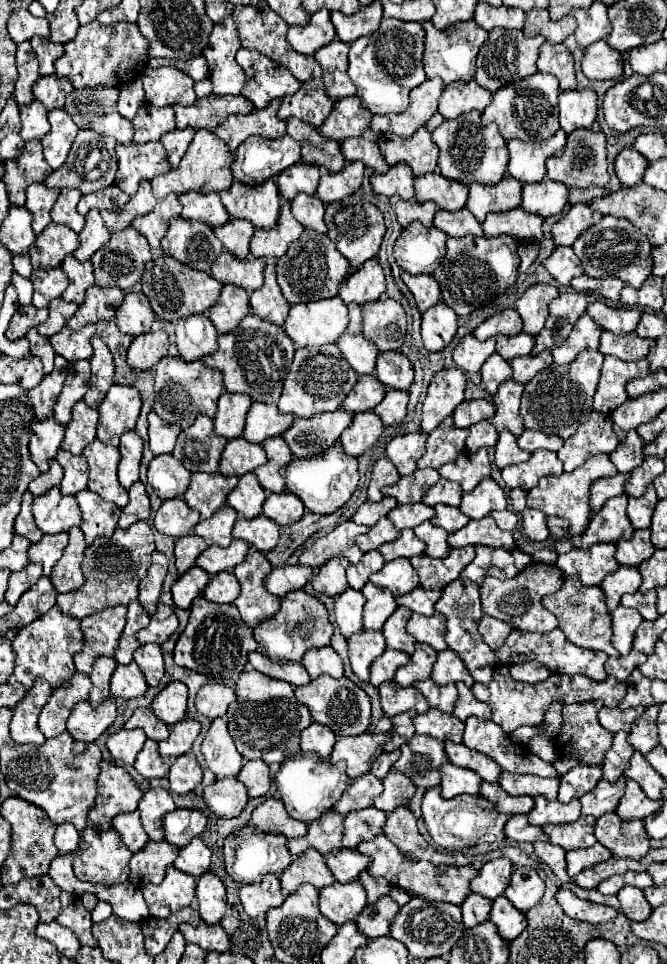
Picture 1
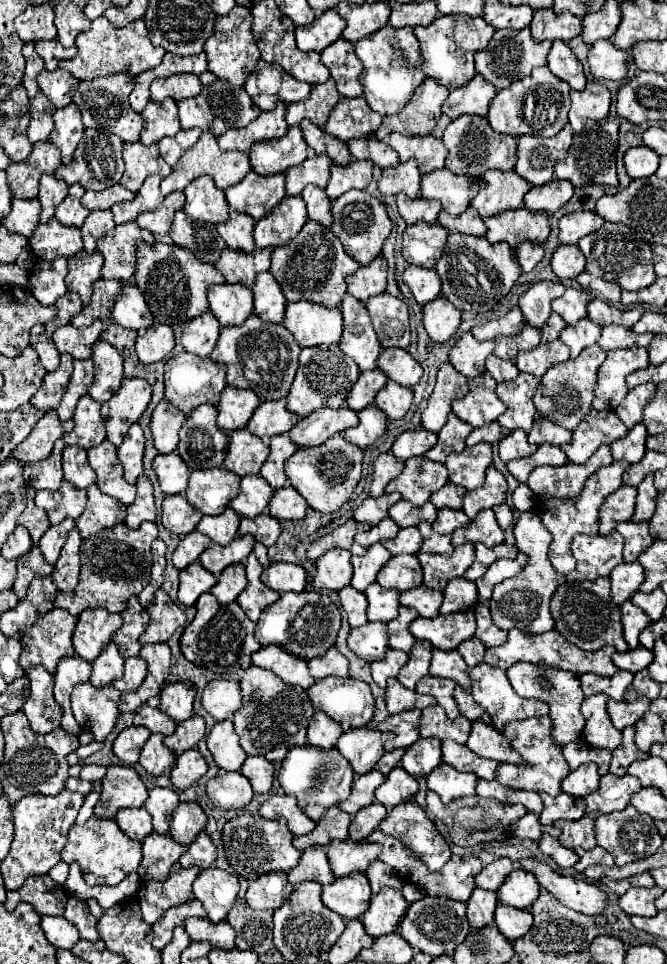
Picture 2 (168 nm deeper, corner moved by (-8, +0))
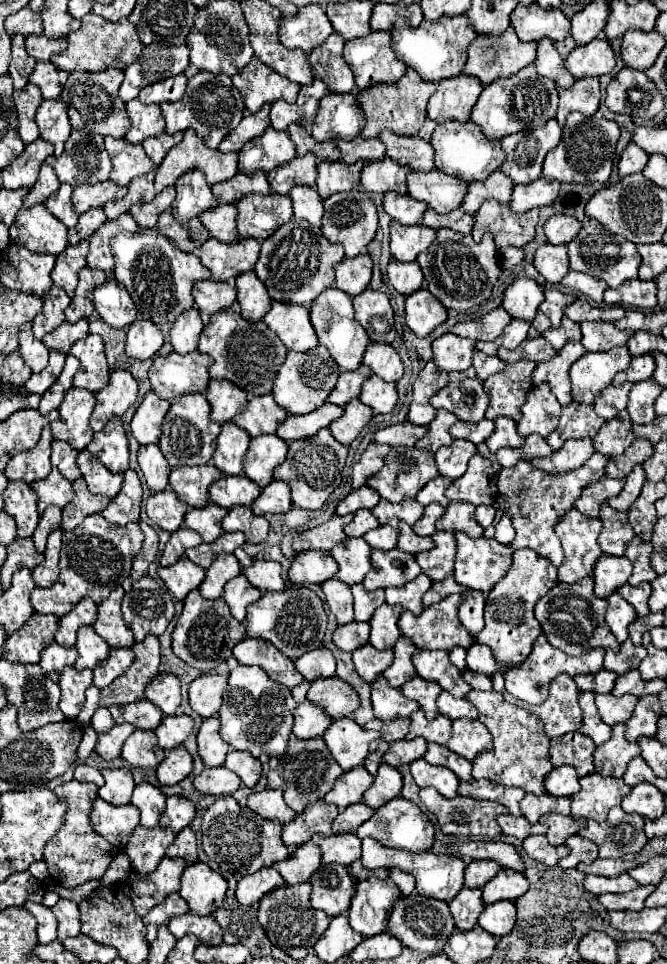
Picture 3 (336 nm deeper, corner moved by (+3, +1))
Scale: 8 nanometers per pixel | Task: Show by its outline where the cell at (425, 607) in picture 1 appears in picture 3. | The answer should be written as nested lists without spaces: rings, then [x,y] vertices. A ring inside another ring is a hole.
[[[421,574],[419,578],[415,578],[413,582],[401,586],[401,588],[387,588],[387,604],[391,606],[401,606],[403,610],[409,610],[413,614],[421,614],[423,612],[423,604],[421,598],[423,594],[431,588],[431,580]]]

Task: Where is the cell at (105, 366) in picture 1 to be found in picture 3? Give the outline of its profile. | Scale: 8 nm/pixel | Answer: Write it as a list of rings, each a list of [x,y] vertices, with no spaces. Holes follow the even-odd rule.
[[[89,334],[83,340],[77,340],[71,350],[71,356],[75,356],[81,366],[73,378],[73,386],[87,388],[91,392],[101,390],[109,382],[109,366],[103,352],[103,340],[97,334]]]

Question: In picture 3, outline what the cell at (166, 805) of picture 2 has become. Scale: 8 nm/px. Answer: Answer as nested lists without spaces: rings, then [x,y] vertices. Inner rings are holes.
[[[149,782],[137,784],[133,790],[131,804],[135,804],[141,812],[141,826],[145,828],[159,826],[159,816],[165,810],[165,794],[157,786]]]

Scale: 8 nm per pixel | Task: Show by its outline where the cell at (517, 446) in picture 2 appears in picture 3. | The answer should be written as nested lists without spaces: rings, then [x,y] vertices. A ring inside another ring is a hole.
[[[495,418],[495,432],[485,440],[485,444],[489,446],[491,452],[497,452],[501,446],[509,446],[509,448],[517,448],[521,446],[521,442],[525,442],[525,438],[521,438],[515,430],[515,422],[511,418]]]

